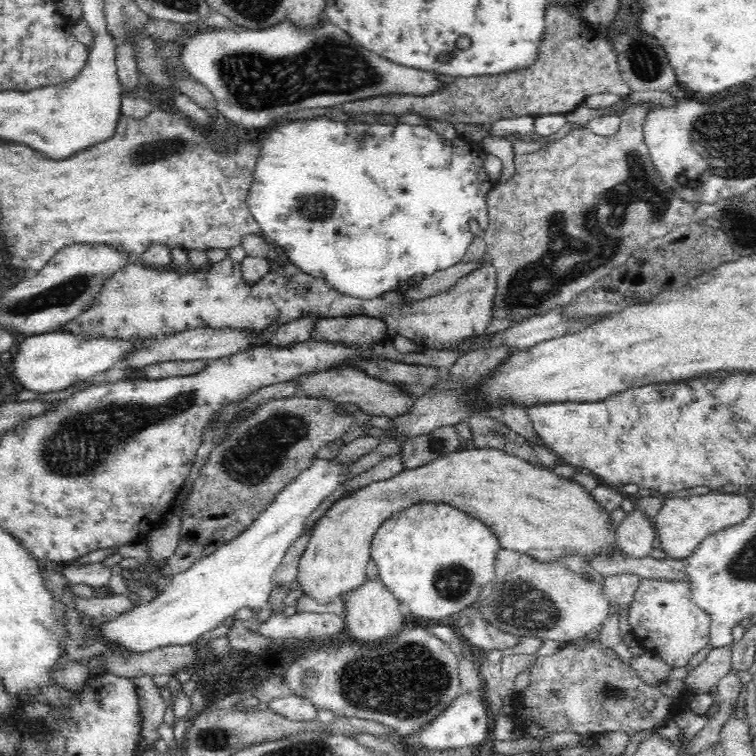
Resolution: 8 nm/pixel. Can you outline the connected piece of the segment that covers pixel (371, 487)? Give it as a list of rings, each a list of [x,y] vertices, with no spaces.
[[[460,448],[450,454],[436,457],[428,464],[413,469],[404,469],[399,475],[392,476],[392,478],[388,478],[388,480],[381,480],[372,484],[367,484],[364,488],[360,488],[356,490],[356,492],[346,495],[342,499],[336,501],[332,505],[332,508],[329,508],[323,516],[316,521],[316,524],[312,528],[310,542],[308,542],[308,546],[306,546],[306,550],[304,550],[302,558],[300,558],[298,562],[297,580],[300,583],[300,588],[302,588],[304,594],[312,596],[312,598],[318,600],[321,604],[328,604],[328,602],[332,602],[332,598],[336,598],[336,596],[344,598],[346,593],[358,590],[367,579],[367,564],[371,559],[370,546],[376,530],[378,530],[390,516],[396,514],[396,512],[404,510],[404,508],[410,508],[412,504],[418,504],[418,502],[446,503],[452,505],[454,508],[459,508],[461,511],[468,513],[470,516],[473,516],[488,525],[488,527],[494,531],[496,538],[500,541],[501,548],[522,552],[525,555],[530,555],[542,562],[557,561],[564,555],[577,555],[578,553],[584,555],[588,561],[590,561],[591,556],[596,553],[606,553],[606,555],[613,555],[614,553],[623,554],[619,549],[619,546],[617,546],[616,529],[613,529],[610,526],[610,512],[605,510],[605,508],[602,508],[601,504],[598,504],[597,500],[594,500],[591,493],[583,486],[576,484],[576,482],[568,478],[560,478],[557,474],[554,474],[554,471],[551,468],[530,464],[526,460],[506,454],[504,451],[500,451],[497,448],[475,448],[470,450]]]

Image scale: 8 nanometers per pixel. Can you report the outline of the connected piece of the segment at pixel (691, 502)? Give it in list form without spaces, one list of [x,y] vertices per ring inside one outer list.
[[[722,491],[707,495],[693,495],[685,499],[670,497],[664,499],[658,514],[652,518],[661,542],[661,548],[668,557],[685,559],[690,556],[703,540],[723,528],[741,523],[751,511],[748,494],[732,494]]]

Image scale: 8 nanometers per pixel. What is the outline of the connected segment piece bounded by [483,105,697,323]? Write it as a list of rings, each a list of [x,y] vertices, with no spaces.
[[[629,105],[628,108],[620,113],[619,130],[613,136],[599,136],[591,132],[589,128],[579,127],[572,130],[561,140],[551,142],[544,149],[532,154],[517,154],[514,156],[516,172],[510,180],[504,184],[498,184],[486,196],[486,205],[488,205],[488,228],[483,231],[483,238],[486,241],[487,248],[484,255],[485,259],[492,259],[492,264],[497,272],[497,291],[493,300],[493,318],[508,318],[519,323],[530,316],[540,316],[548,314],[550,310],[557,310],[567,304],[570,304],[581,292],[591,287],[597,280],[610,274],[610,271],[624,262],[634,252],[638,252],[646,247],[652,240],[666,236],[674,227],[690,224],[696,219],[697,205],[694,202],[682,199],[676,190],[670,189],[661,181],[659,173],[652,163],[649,149],[644,141],[644,120],[648,116],[649,110],[641,105]]]

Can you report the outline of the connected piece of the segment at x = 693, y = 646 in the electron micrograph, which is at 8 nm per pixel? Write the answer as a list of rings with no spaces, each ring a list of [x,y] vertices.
[[[641,579],[639,588],[630,604],[629,622],[631,634],[636,637],[638,644],[654,656],[660,657],[674,670],[683,671],[691,658],[700,653],[710,640],[710,616],[691,600],[691,586],[682,580]]]

